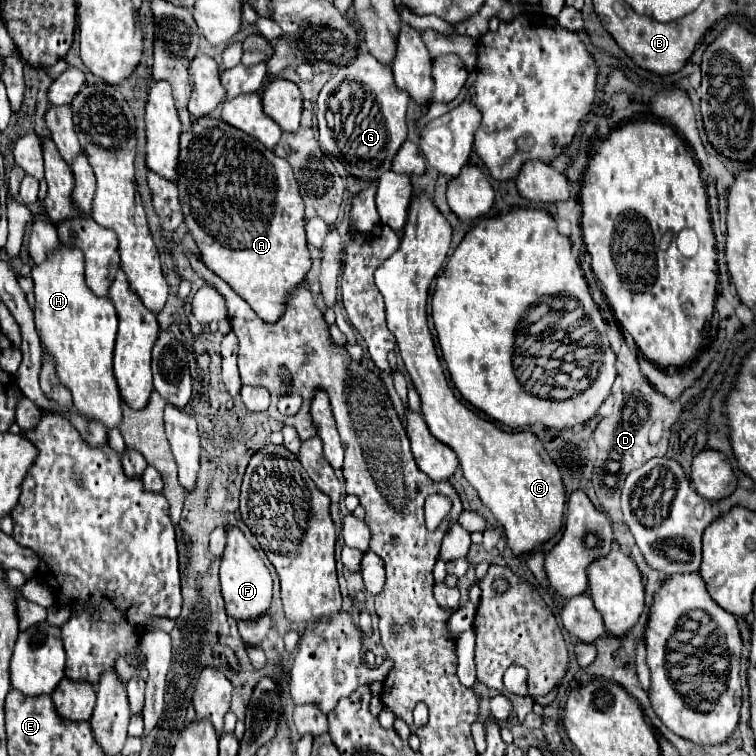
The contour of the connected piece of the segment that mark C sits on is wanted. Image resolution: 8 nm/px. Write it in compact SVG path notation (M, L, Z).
M425 190L415 192L403 228L401 246L377 268L375 284L385 298L387 326L397 338L403 364L421 398L423 418L431 434L457 452L463 476L477 490L481 502L491 510L495 520L505 528L513 552L523 556L561 528L565 490L559 468L547 456L535 434L501 430L495 422L481 418L465 406L447 384L427 326L427 294L431 280L447 258L451 238L451 224L433 198L429 198Z

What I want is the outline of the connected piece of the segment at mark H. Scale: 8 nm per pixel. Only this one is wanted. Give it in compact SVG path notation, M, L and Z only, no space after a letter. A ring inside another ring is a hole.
M61 248L51 252L47 262L33 266L35 282L35 328L47 356L55 360L55 376L71 390L73 404L89 422L101 422L107 430L123 420L121 392L113 376L113 348L117 336L117 314L109 298L89 294L83 276L83 254Z

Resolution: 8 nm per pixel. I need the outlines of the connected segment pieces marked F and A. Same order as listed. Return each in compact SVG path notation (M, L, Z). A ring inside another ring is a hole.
M225 526L227 546L221 556L221 592L225 598L225 610L237 620L251 620L269 610L273 580L271 574L257 554L257 550L247 542L237 526Z
M203 116L195 118L189 130L181 134L177 188L185 226L191 232L205 266L225 280L259 314L259 318L269 324L277 322L283 314L285 296L301 284L311 268L305 240L303 200L289 162L275 156L239 128L223 120Z

